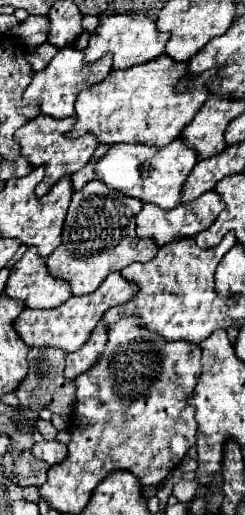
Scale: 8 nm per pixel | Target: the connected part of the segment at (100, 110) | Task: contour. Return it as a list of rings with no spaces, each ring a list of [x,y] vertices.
[[[161,55],[145,65],[137,65],[125,71],[111,71],[103,83],[81,91],[77,97],[77,121],[69,131],[69,139],[77,139],[85,133],[97,137],[103,145],[115,143],[149,143],[153,147],[165,147],[189,121],[209,97],[205,83],[215,77],[213,69],[199,75],[185,93],[175,91],[175,83],[187,75],[187,63],[177,63],[167,55]]]

